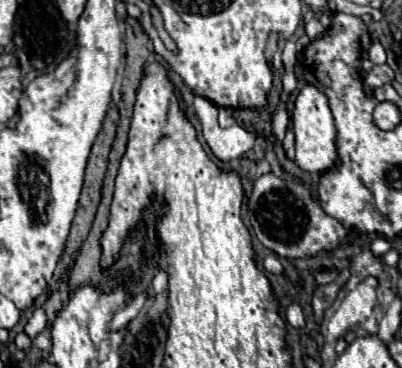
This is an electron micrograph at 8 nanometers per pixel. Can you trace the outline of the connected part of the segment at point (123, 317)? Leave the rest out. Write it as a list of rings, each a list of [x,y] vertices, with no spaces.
[[[145,291],[135,296],[134,300],[126,308],[118,311],[113,316],[109,331],[116,332],[125,328],[131,320],[137,317],[147,299],[148,296]]]

